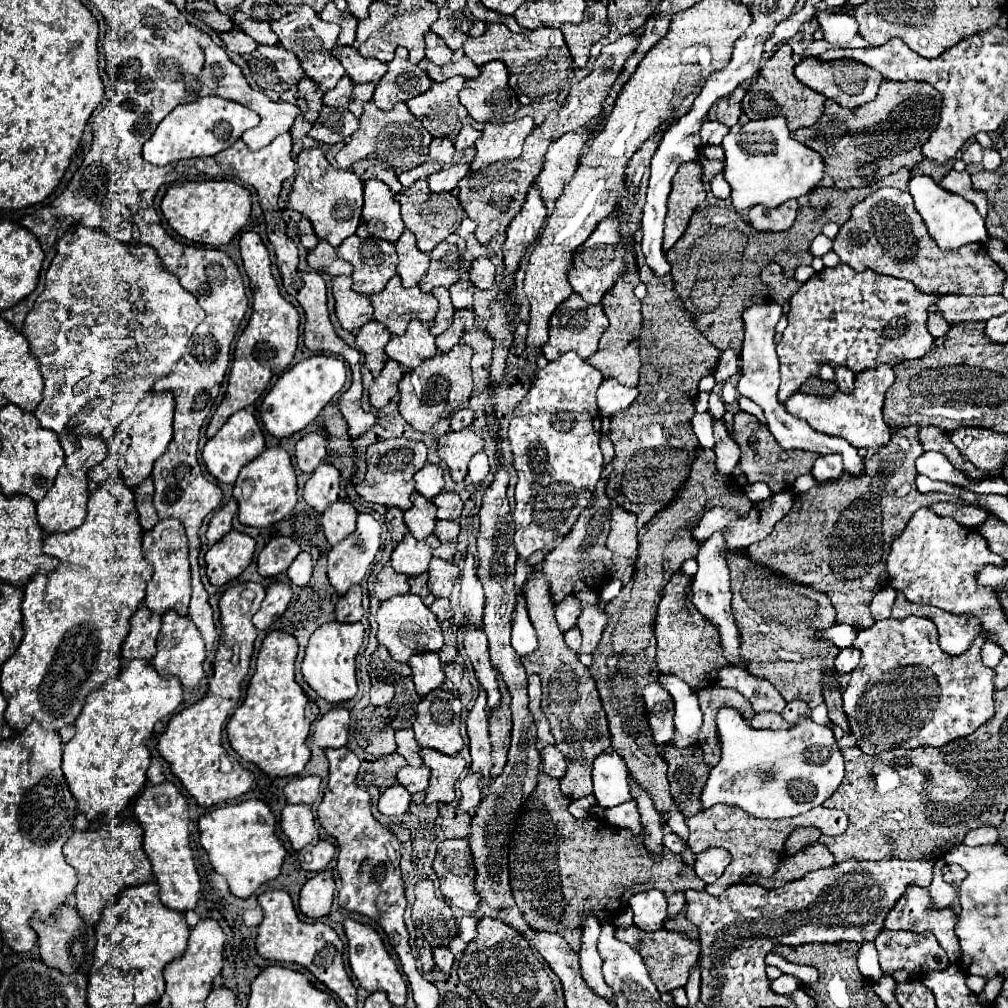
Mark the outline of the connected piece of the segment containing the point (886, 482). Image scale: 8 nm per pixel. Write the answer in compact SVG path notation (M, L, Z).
M901 427L901 429L895 429L895 431L893 431L893 437L891 437L891 441L889 441L887 445L883 445L873 457L863 459L863 463L865 463L863 475L843 473L843 477L837 479L837 481L833 481L833 483L815 485L815 487L809 489L807 493L795 495L793 511L791 511L785 519L781 519L779 527L773 529L773 533L771 533L767 539L763 539L761 543L749 547L749 549L747 549L747 555L753 557L755 561L763 563L765 567L771 567L771 569L775 569L775 571L785 573L787 579L795 579L797 583L805 583L807 587L813 587L813 589L825 593L825 595L829 597L829 601L833 603L835 611L837 611L837 623L847 623L847 625L851 625L851 627L855 627L855 629L867 629L867 627L871 627L875 621L873 621L873 617L869 615L869 603L871 603L871 599L875 597L875 593L879 593L881 589L885 589L885 587L889 585L889 577L887 577L887 571L885 571L885 559L887 559L887 555L889 555L889 547L891 547L893 539L897 539L897 535L901 535L901 531L905 529L905 527L901 527L901 523L909 523L909 519L913 517L913 513L915 513L917 509L921 509L921 507L931 507L933 503L939 503L939 501L951 501L951 503L957 503L957 505L965 505L965 501L963 501L961 497L951 497L951 495L943 494L942 498L941 494L941 498L939 495L937 498L937 493L932 493L932 495L921 495L921 493L917 491L917 485L915 485L915 477L917 477L917 471L915 471L915 459L923 453L923 451L921 451L921 445L917 443L917 431L919 431L919 427Z

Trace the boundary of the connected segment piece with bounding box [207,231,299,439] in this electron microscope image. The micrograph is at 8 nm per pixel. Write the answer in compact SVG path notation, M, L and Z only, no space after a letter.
M255 231L243 233L239 245L241 245L243 267L245 267L245 273L249 277L251 291L253 291L253 313L251 313L249 325L237 339L235 359L233 359L233 367L227 381L227 393L211 417L211 423L207 427L207 439L211 439L233 413L253 405L259 399L259 395L267 389L273 375L285 371L291 365L293 355L297 351L299 313L291 303L287 303L281 297L277 289L277 283L271 275L271 261L269 261L267 247L263 245L261 237Z

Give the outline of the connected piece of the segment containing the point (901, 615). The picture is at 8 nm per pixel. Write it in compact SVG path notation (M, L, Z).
M897 591L897 599L895 599L895 605L893 605L891 617L893 617L893 619L905 619L905 617L909 617L909 615L925 617L925 619L931 619L931 621L935 623L937 633L939 633L939 647L941 647L947 655L963 655L963 653L973 645L975 637L977 637L981 631L987 633L987 639L989 639L989 641L995 641L995 643L997 643L997 639L993 639L993 633L989 633L989 631L981 625L981 621L979 621L977 617L973 617L973 615L955 615L955 613L949 613L949 611L943 611L943 609L937 609L937 607L929 607L929 605L913 605L911 601L905 599L905 595L903 595L901 591Z

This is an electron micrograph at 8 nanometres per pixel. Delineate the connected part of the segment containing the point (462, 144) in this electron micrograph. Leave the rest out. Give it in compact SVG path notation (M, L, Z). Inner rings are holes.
M465 121L463 127L461 127L461 131L459 131L459 135L453 139L453 145L455 145L457 151L463 151L465 147L471 147L479 137L481 137L481 131L473 129L473 127Z

